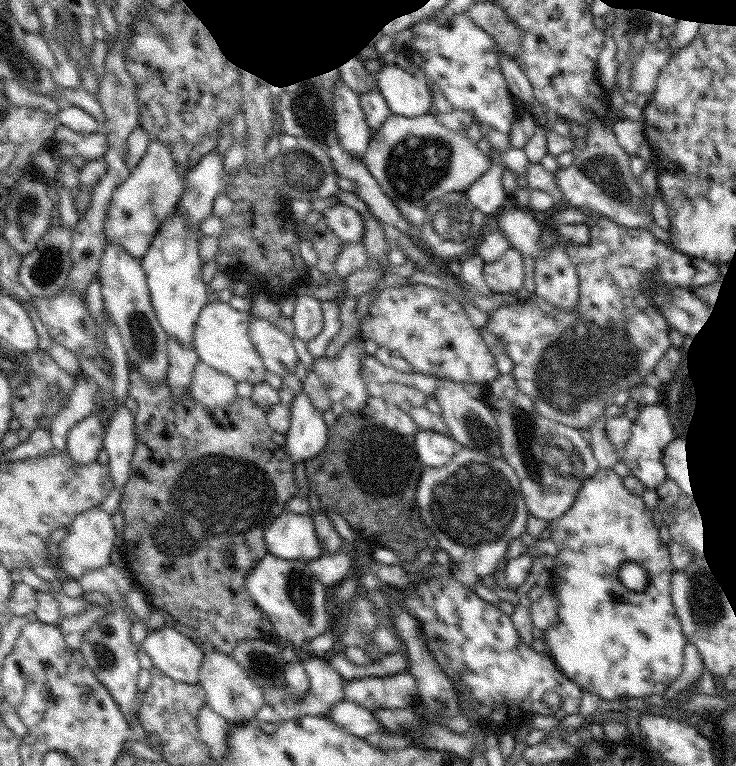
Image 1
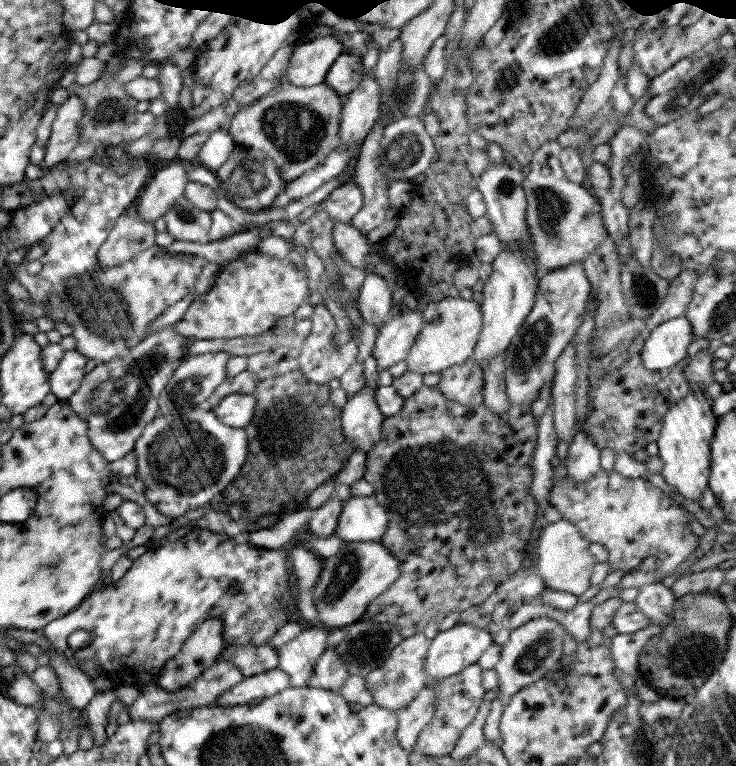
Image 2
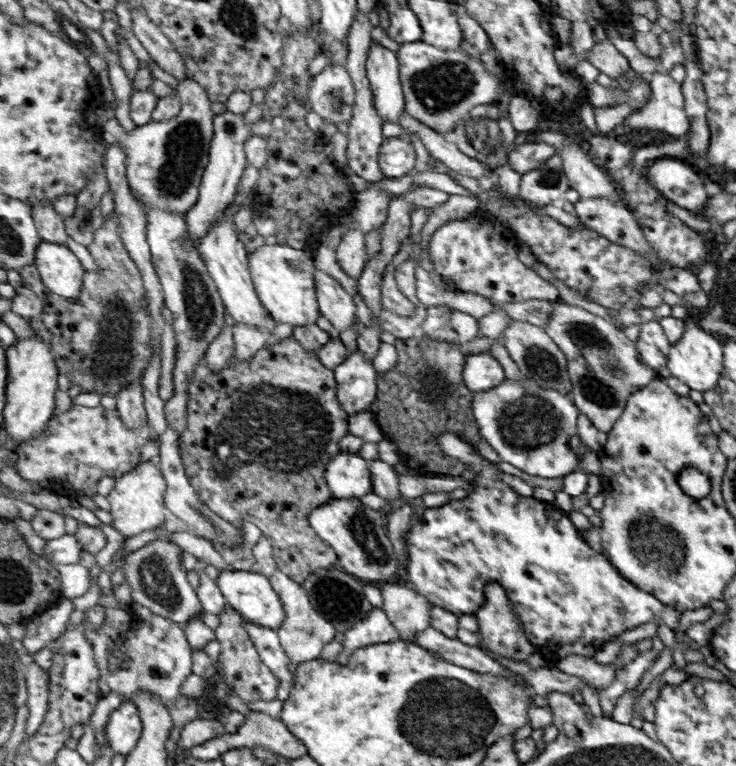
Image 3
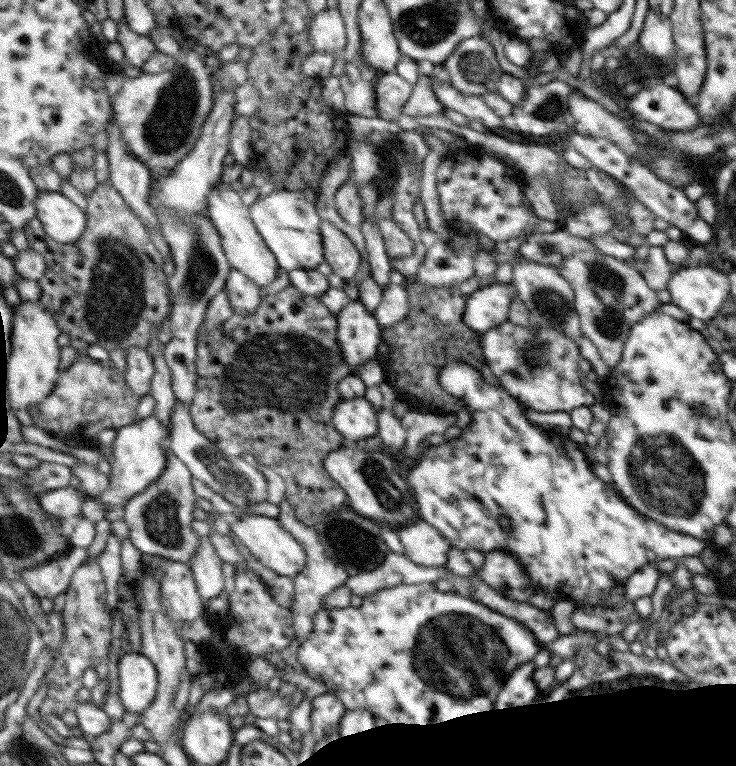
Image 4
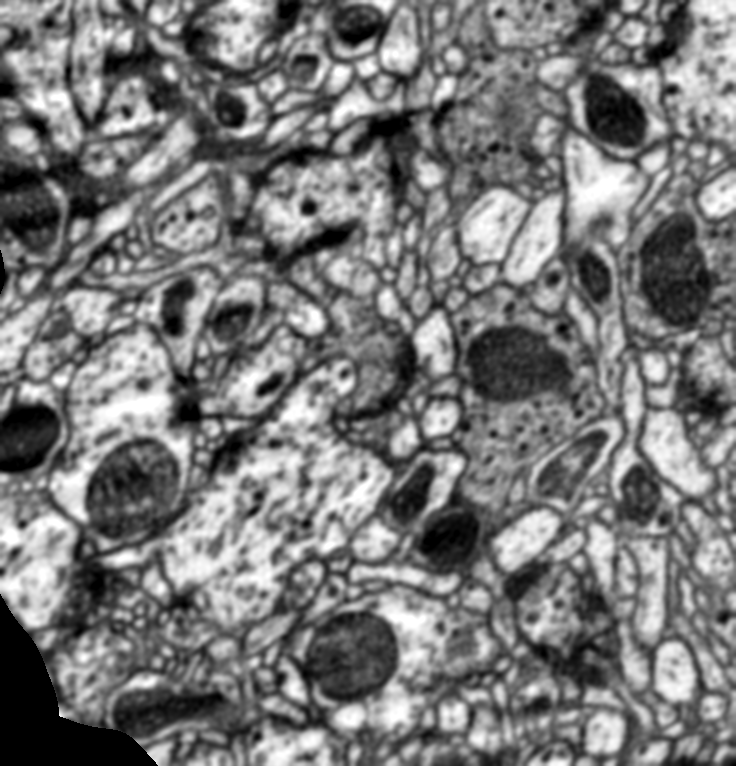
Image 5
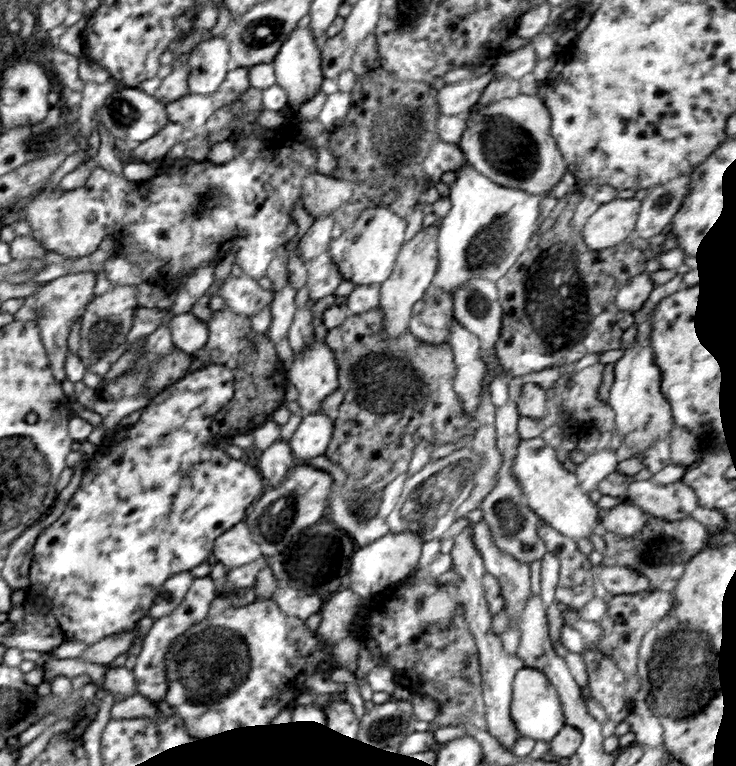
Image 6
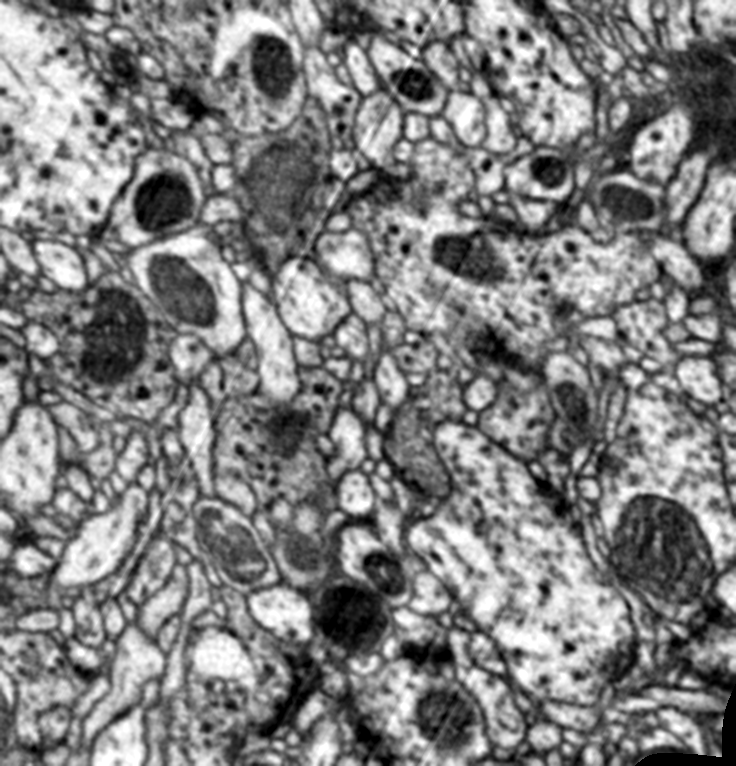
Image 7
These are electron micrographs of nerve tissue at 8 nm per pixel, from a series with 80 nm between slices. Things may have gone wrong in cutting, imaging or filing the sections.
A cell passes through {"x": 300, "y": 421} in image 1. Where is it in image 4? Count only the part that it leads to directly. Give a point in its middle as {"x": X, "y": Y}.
{"x": 360, "y": 333}

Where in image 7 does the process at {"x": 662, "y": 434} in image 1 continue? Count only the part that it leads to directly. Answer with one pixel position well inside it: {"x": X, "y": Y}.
{"x": 699, "y": 378}

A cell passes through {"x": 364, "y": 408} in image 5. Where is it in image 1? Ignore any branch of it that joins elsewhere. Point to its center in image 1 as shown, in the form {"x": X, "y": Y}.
{"x": 370, "y": 474}

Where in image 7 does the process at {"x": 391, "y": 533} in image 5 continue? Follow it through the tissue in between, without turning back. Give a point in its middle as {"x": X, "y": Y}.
{"x": 432, "y": 598}

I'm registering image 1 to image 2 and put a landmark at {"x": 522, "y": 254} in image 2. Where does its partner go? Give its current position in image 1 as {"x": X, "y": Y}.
{"x": 170, "y": 255}

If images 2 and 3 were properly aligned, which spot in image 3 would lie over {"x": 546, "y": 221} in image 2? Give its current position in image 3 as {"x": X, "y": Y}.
{"x": 187, "y": 158}

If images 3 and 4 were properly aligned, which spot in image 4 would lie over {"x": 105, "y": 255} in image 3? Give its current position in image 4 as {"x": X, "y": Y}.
{"x": 103, "y": 203}

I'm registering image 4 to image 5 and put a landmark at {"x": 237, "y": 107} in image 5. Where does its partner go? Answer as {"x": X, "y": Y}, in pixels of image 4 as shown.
{"x": 543, "y": 102}

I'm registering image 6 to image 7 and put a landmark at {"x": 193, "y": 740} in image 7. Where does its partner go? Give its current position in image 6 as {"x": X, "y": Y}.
{"x": 463, "y": 694}

